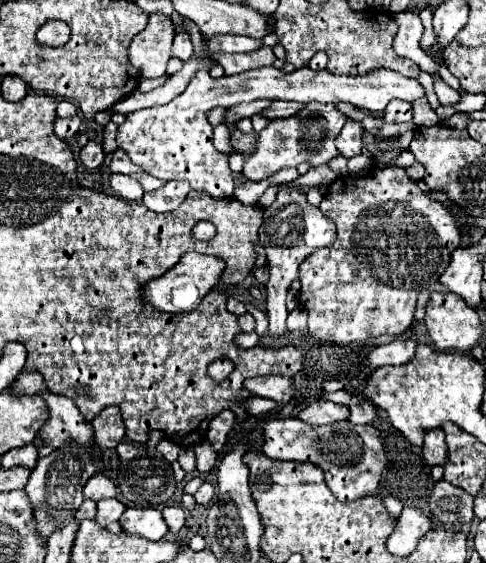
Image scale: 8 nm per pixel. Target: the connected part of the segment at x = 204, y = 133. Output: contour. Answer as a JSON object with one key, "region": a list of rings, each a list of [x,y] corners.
{"region":[[[263,67],[247,73],[239,73],[233,77],[211,79],[207,69],[199,69],[189,81],[187,89],[181,97],[173,99],[167,105],[139,109],[127,115],[127,121],[119,127],[117,145],[123,149],[131,161],[143,167],[149,175],[171,181],[185,179],[193,189],[205,191],[215,199],[227,199],[233,193],[235,181],[229,169],[229,155],[219,153],[213,147],[213,127],[207,121],[207,111],[213,107],[231,107],[243,101],[255,99],[283,99],[283,101],[301,101],[301,103],[351,103],[359,109],[367,111],[383,111],[389,101],[413,101],[419,95],[425,95],[425,89],[417,79],[403,77],[391,69],[373,69],[365,75],[349,77],[349,75],[333,75],[325,71],[313,69],[295,69],[287,73],[275,67]]]}

